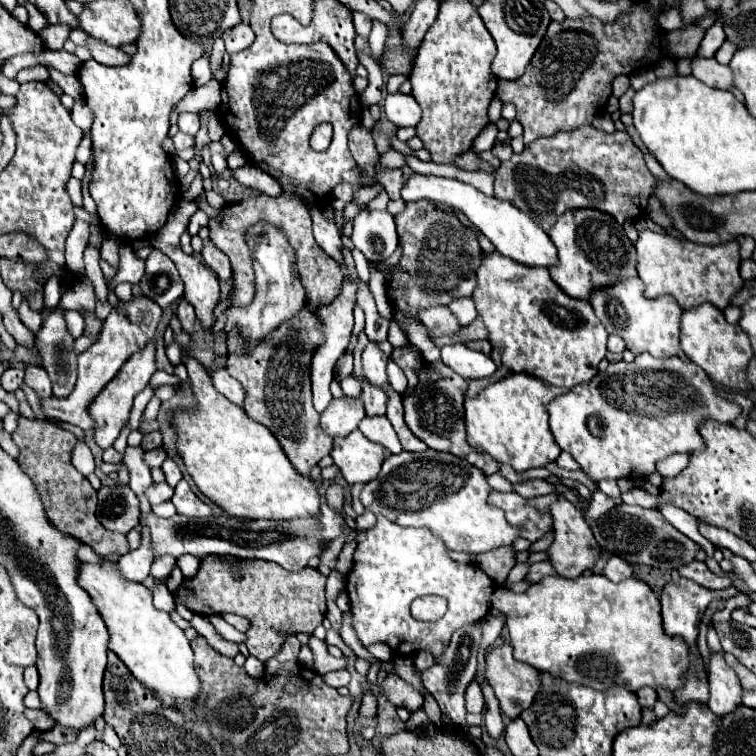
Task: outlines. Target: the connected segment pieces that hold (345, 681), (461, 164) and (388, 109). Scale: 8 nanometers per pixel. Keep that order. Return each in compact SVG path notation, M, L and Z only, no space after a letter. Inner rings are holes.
M344 669L328 672L323 675L322 678L326 684L338 689L340 687L347 687L350 682L351 676L350 673L346 669Z
M468 150L468 152L460 154L460 156L456 156L454 164L456 164L458 168L462 168L462 170L488 170L488 172L494 170L490 164L482 162L482 160L478 158L478 154L472 152L472 150Z
M388 94L386 102L384 102L384 112L386 118L396 124L398 128L408 128L408 126L416 126L422 118L422 110L418 106L418 102L408 96L408 94Z

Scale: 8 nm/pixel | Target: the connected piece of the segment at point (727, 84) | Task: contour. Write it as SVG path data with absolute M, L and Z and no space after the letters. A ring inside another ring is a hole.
M694 58L692 74L712 88L720 88L720 90L734 88L734 74L730 66L718 64L714 58Z

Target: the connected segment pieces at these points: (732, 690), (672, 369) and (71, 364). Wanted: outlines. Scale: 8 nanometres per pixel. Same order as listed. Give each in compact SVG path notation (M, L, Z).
M710 652L708 656L708 682L710 682L710 700L708 708L716 716L724 716L740 706L742 686L734 674L734 670L724 662L724 656L718 652Z
M648 352L636 356L634 362L616 362L598 372L590 382L574 386L570 392L554 398L546 406L550 414L550 430L556 444L572 454L580 468L594 480L618 480L618 478L646 478L654 472L658 460L674 452L694 452L704 448L704 440L698 434L698 426L706 418L718 422L734 422L742 408L734 402L720 398L714 392L714 384L708 374L696 364L684 364L678 356L654 358Z
M54 308L44 320L42 330L36 334L36 350L52 380L54 396L68 396L78 380L78 354L74 352L76 338L66 328L64 312L64 308Z

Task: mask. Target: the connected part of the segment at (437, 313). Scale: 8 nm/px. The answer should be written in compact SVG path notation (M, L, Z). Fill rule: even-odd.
M446 306L420 310L420 320L428 328L430 338L434 338L434 336L450 336L450 334L454 334L454 332L458 332L462 328L458 318Z

